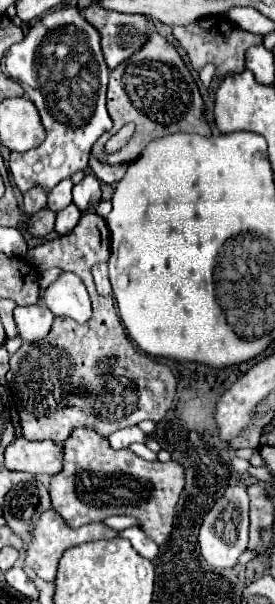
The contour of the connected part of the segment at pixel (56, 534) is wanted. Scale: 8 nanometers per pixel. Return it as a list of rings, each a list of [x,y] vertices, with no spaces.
[[[49,509],[49,511],[45,511],[45,515],[41,515],[41,519],[37,523],[37,531],[33,533],[33,539],[27,543],[27,553],[21,557],[23,557],[23,563],[29,565],[31,569],[35,569],[35,573],[41,579],[55,581],[57,565],[59,565],[59,559],[65,549],[81,545],[81,543],[89,543],[89,541],[97,541],[97,539],[113,539],[113,537],[117,537],[117,531],[109,531],[109,527],[105,527],[103,523],[89,523],[79,529],[71,529],[65,525],[61,515],[57,515],[53,509]]]

